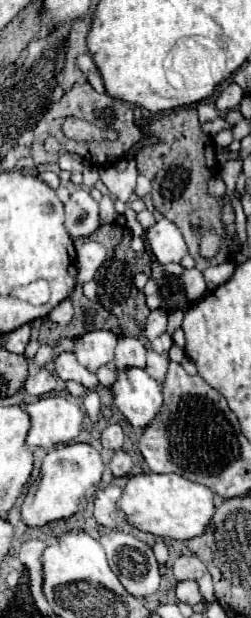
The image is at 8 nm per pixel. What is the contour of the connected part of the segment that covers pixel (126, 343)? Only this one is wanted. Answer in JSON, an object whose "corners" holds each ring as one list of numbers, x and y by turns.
{"corners":[[121,336,117,349,115,349,115,367,119,371,139,367,145,369,145,347,141,345,139,339,133,337]]}

